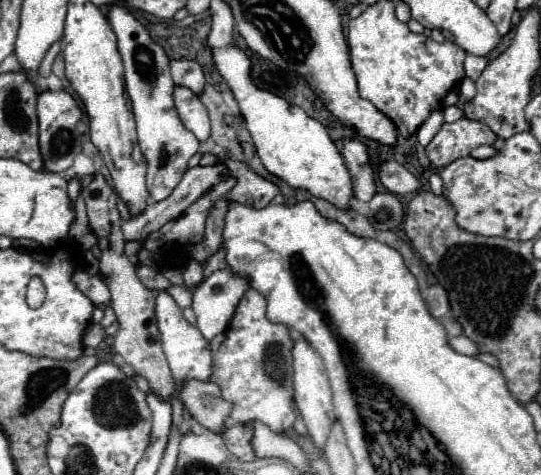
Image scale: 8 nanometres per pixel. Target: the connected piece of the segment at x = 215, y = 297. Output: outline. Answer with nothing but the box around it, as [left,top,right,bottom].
[193,267,249,341]

